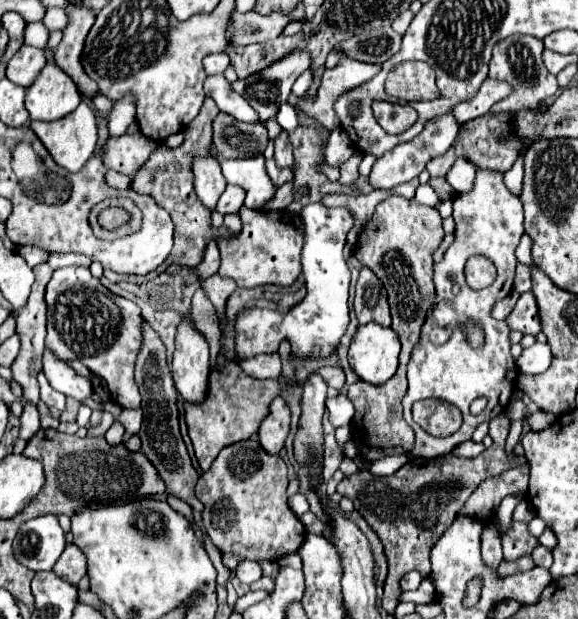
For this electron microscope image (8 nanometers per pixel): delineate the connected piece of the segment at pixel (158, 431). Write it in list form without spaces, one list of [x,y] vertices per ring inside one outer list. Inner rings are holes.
[[[149,324],[143,326],[143,332],[145,332],[145,340],[143,340],[141,352],[137,356],[137,364],[135,364],[135,380],[137,380],[141,396],[143,396],[141,408],[145,412],[143,428],[139,432],[139,438],[143,442],[141,444],[141,452],[157,468],[161,480],[167,486],[167,494],[175,496],[175,498],[179,498],[183,502],[187,502],[193,510],[201,512],[203,504],[201,504],[201,500],[193,492],[199,474],[193,468],[191,458],[189,458],[187,448],[185,448],[185,442],[183,442],[183,438],[179,434],[179,420],[177,420],[177,406],[175,406],[177,392],[175,392],[173,380],[171,380],[171,372],[167,368],[165,346],[163,346],[159,334]]]

